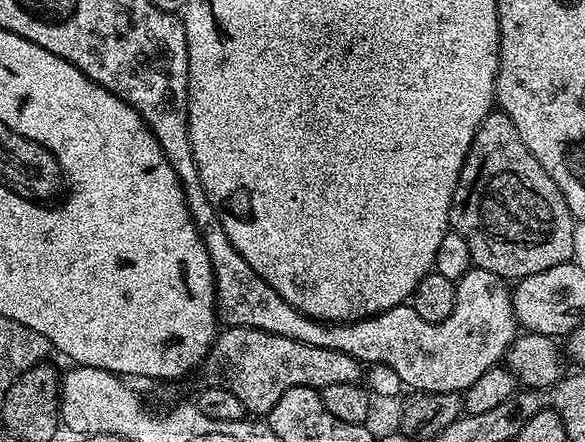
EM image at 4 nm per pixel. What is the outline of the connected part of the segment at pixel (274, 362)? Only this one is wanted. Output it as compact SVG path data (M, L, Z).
M225 326L218 333L208 365L218 366L216 385L239 396L246 411L253 416L265 416L275 406L275 400L292 386L324 388L331 384L360 383L362 363L343 352L331 348L315 348L311 344L299 344L299 340L287 340L287 336L275 336L246 326Z

